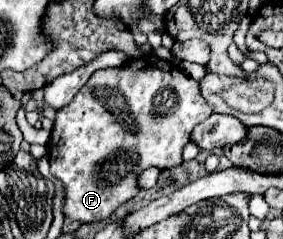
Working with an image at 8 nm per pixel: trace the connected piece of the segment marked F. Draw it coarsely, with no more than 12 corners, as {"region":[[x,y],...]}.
{"region":[[153,53],[95,71],[47,143],[65,215],[109,219],[211,107]]}

